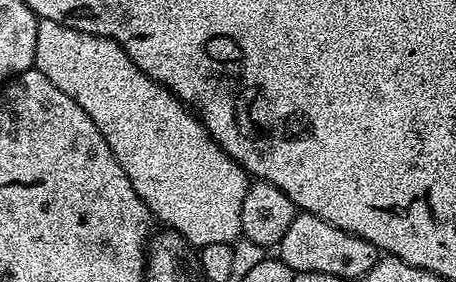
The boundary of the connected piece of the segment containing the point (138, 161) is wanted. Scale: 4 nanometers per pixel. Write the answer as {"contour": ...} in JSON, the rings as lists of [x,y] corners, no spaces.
{"contour":[[[39,20],[34,67],[96,122],[96,130],[104,134],[104,142],[108,142],[124,174],[128,174],[132,190],[136,190],[157,219],[159,216],[166,223],[163,225],[167,229],[181,234],[198,250],[215,242],[234,244],[242,236],[241,206],[252,183],[251,177],[218,145],[197,115],[164,85],[148,78],[116,41],[72,26],[60,26],[60,22]]]}

